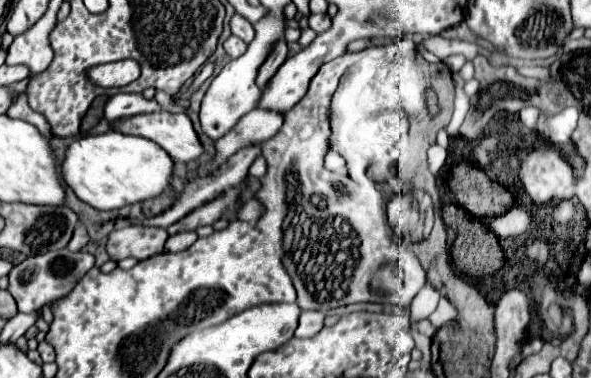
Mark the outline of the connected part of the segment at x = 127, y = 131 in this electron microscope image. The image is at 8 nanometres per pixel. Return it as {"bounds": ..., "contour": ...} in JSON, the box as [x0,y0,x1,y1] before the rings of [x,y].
{"bounds":[109,111,203,163],"contour":[[[155,111],[155,113],[145,113],[145,115],[133,115],[133,117],[121,117],[115,121],[109,121],[113,131],[119,131],[123,135],[139,135],[145,137],[153,143],[157,143],[161,149],[167,151],[167,155],[175,163],[187,163],[197,159],[203,153],[203,147],[197,139],[197,133],[191,125],[191,119],[185,113],[169,113],[169,111]]]}

